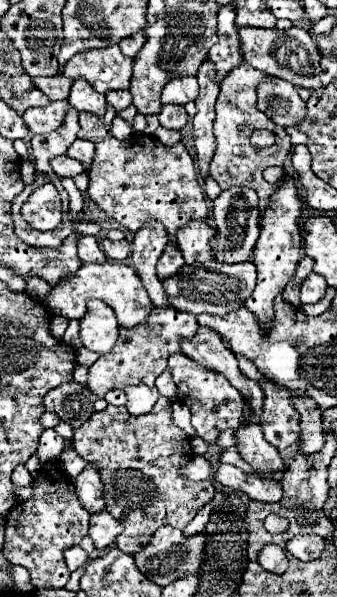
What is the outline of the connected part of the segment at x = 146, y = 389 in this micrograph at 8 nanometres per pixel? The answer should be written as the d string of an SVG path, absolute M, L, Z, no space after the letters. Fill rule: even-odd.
M174 307L152 309L152 315L146 323L140 323L134 329L120 327L120 337L112 353L102 355L88 369L88 383L86 383L88 389L98 397L104 397L112 389L124 391L128 397L126 409L132 417L152 411L156 399L159 398L158 389L154 385L156 377L168 369L168 357L172 353L180 353L182 341L192 339L196 331L198 331L198 321L194 315L174 311Z

